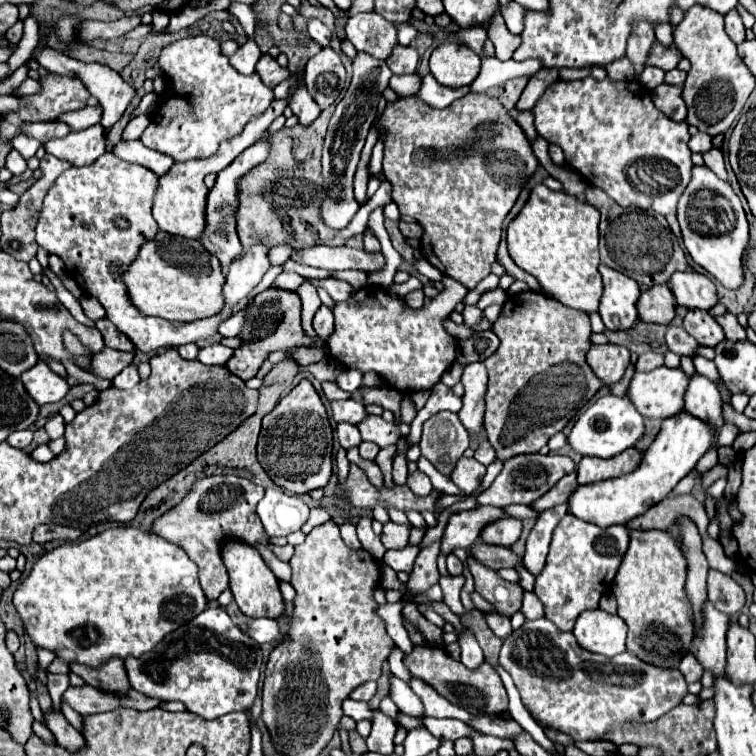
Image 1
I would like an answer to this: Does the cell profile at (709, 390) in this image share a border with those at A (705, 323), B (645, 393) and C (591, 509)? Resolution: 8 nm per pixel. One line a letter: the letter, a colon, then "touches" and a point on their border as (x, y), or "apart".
A: apart
B: touches (684, 394)
C: touches (701, 420)

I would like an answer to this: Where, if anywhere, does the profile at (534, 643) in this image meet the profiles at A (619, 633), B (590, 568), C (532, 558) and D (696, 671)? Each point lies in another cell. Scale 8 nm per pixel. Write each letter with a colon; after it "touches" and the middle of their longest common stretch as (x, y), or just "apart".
A: touches (594, 652)
B: touches (557, 626)
C: apart
D: touches (683, 676)

